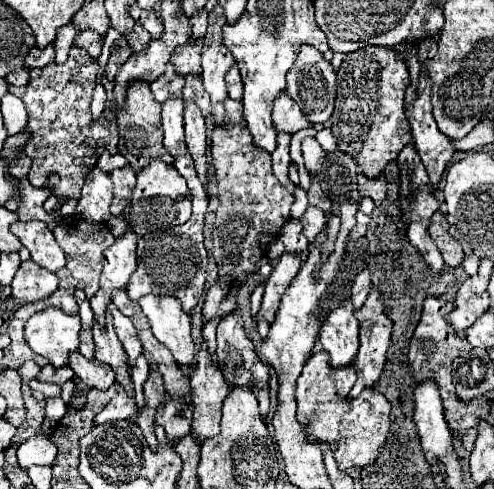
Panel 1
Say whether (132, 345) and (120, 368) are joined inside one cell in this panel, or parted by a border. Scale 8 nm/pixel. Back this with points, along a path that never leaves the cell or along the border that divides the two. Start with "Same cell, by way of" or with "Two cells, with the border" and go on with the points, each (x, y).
Two cells, with the border (108, 311), (112, 314), (115, 332), (117, 333), (119, 340), (121, 341), (122, 349), (126, 352), (126, 357), (128, 357), (128, 361)

